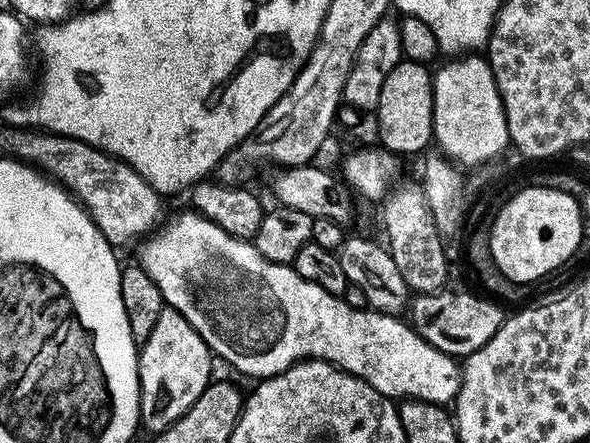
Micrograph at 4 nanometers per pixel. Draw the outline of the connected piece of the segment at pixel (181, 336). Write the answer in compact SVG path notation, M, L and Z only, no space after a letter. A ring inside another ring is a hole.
M163 306L153 316L150 331L144 336L138 352L138 384L140 389L146 387L146 399L150 399L150 403L174 407L166 419L175 423L212 382L210 359L212 360L210 346L202 340L200 333L188 325L179 311ZM162 391L166 391L166 395L162 395Z

